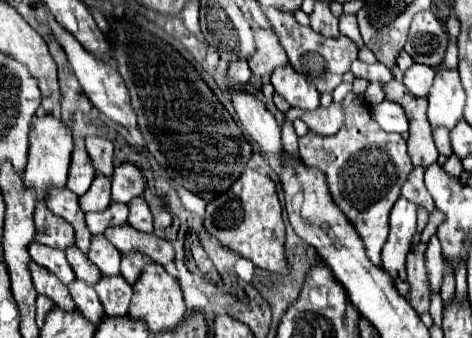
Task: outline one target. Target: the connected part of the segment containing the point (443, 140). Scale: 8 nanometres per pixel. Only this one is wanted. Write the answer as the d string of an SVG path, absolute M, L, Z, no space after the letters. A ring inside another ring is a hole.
M433 130L433 138L435 138L435 146L439 150L439 154L451 156L451 142L449 142L449 130Z

